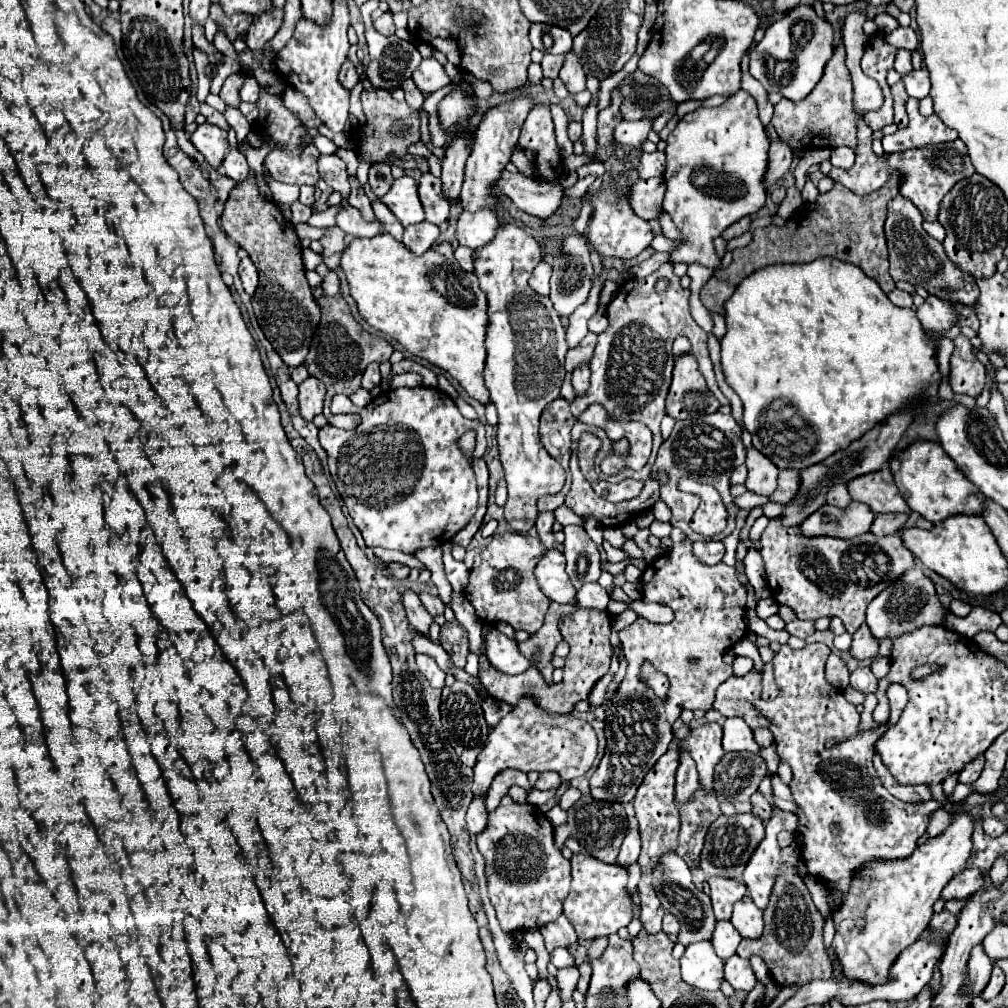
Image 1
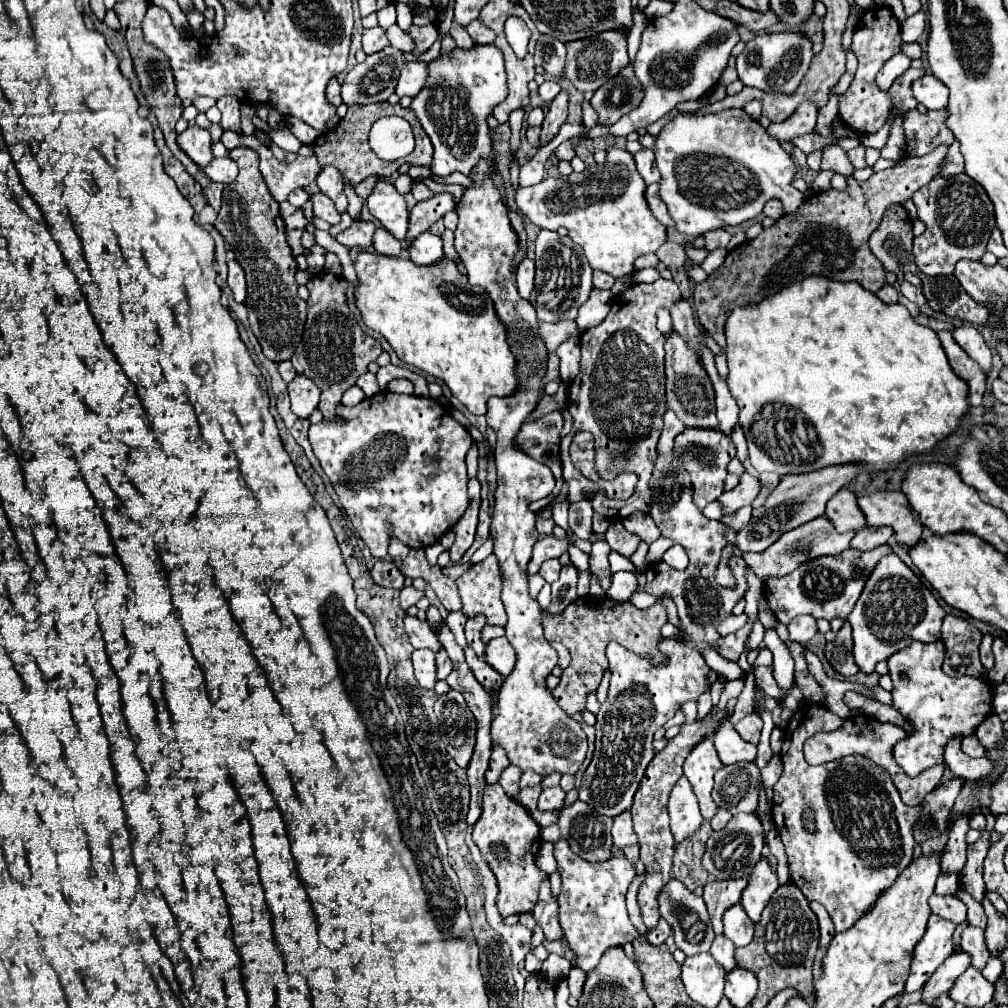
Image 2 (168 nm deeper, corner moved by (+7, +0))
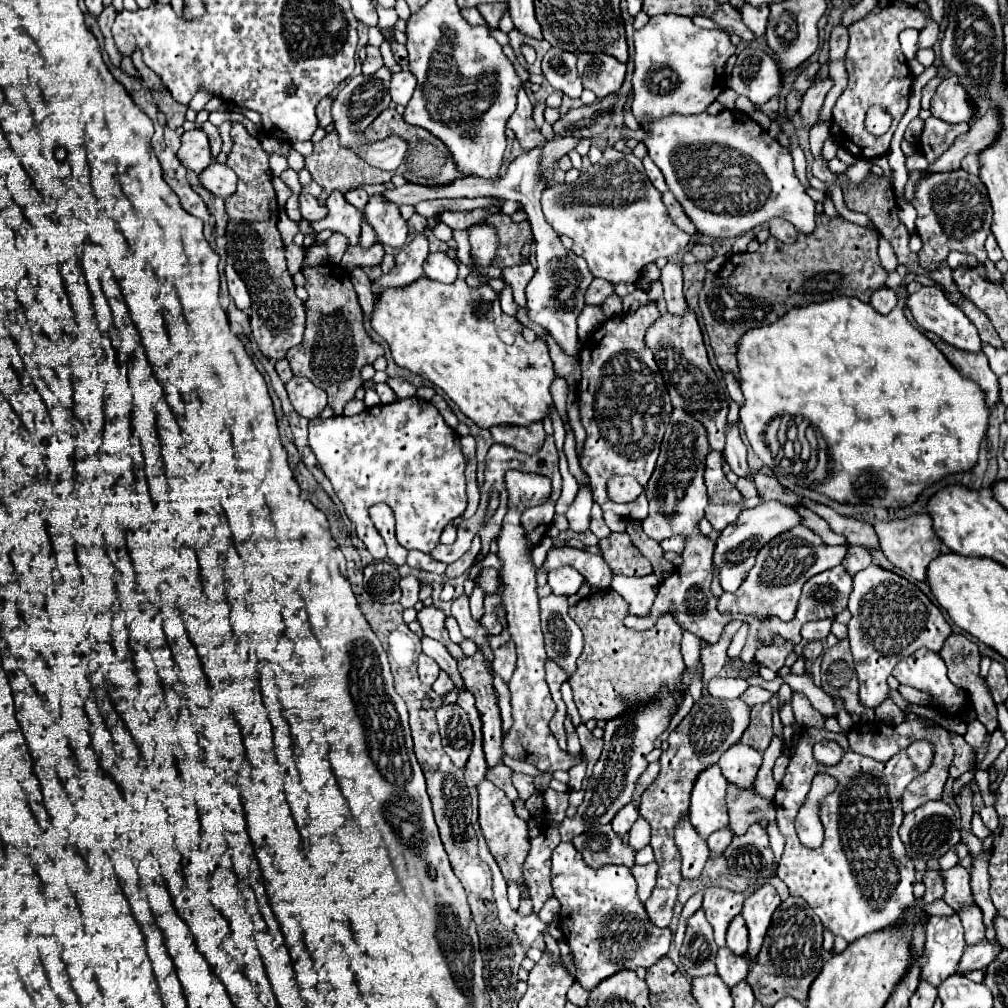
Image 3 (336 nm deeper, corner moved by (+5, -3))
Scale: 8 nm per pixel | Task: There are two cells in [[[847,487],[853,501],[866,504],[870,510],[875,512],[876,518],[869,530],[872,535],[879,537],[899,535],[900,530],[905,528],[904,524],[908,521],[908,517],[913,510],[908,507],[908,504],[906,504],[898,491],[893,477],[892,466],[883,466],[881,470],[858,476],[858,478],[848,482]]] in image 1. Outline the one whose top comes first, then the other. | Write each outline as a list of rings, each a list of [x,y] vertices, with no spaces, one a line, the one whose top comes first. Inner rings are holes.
[[[890,465],[854,478],[848,482],[847,487],[853,501],[866,504],[875,515],[889,513],[911,515],[913,512],[898,491]]]
[[[903,513],[879,514],[870,527],[869,532],[874,536],[899,535],[900,530],[905,528],[909,515]]]

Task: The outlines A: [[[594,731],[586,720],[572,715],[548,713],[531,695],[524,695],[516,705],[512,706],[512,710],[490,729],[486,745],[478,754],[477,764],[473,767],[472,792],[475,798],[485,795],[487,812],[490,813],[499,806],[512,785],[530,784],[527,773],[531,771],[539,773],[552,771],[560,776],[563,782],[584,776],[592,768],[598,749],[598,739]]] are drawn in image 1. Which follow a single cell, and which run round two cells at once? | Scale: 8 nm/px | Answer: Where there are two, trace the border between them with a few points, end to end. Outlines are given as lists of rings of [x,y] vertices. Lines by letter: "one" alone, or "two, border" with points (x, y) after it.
A: two, border (526, 773), (513, 767), (500, 771), (491, 780), (485, 795)

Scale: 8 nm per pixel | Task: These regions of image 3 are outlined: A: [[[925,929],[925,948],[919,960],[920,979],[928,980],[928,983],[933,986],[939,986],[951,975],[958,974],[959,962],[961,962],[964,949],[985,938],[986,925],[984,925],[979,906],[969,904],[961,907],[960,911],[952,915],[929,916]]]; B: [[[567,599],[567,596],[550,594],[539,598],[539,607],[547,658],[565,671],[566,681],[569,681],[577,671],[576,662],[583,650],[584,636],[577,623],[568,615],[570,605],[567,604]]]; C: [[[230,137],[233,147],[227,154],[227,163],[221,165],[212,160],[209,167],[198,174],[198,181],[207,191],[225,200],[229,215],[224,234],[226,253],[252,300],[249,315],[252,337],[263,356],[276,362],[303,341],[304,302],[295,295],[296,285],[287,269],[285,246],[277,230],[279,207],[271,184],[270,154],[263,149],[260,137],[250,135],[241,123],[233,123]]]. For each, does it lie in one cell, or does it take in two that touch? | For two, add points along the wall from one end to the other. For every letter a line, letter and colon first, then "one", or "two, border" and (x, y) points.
A: two, border (958, 912), (958, 917), (964, 930), (963, 938), (966, 945)
B: one
C: two, border (225, 164), (235, 173), (237, 181), (234, 191), (224, 199)

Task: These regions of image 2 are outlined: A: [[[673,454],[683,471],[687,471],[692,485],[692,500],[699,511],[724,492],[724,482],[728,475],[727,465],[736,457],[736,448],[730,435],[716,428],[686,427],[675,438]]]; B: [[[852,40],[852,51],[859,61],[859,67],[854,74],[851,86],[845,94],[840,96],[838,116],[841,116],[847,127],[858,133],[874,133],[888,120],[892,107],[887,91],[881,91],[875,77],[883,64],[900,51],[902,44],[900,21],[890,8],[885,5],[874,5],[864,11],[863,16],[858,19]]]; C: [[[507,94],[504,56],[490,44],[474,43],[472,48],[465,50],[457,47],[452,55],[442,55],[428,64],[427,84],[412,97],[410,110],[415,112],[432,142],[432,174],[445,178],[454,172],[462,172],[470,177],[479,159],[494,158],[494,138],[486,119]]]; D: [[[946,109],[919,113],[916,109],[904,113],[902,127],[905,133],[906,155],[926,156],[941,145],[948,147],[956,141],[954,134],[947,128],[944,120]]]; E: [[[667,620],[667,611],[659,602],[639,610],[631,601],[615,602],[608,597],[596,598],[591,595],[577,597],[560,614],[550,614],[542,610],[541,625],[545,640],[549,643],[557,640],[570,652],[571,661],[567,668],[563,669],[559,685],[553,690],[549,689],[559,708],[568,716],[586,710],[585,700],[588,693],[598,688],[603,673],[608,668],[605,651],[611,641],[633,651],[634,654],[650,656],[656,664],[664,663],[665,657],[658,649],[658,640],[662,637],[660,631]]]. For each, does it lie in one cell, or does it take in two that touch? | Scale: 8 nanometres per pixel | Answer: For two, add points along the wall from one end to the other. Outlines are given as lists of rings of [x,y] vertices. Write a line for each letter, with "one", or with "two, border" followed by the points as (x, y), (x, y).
A: one
B: one
C: one
D: one
E: one

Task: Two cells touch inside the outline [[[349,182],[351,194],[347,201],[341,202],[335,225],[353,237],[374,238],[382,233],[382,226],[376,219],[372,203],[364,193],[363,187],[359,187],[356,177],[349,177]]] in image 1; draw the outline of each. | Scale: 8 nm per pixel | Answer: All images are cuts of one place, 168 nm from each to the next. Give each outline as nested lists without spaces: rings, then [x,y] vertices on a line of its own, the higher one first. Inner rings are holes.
[[[349,177],[349,182],[351,185],[351,194],[347,197],[348,204],[353,208],[357,208],[364,220],[374,221],[374,219],[376,219],[376,215],[373,212],[372,203],[364,193],[365,191],[363,187],[359,187],[356,177]]]
[[[347,201],[340,204],[339,212],[336,214],[335,225],[341,228],[345,234],[357,238],[374,238],[382,233],[380,221],[367,221],[357,208],[353,208]]]

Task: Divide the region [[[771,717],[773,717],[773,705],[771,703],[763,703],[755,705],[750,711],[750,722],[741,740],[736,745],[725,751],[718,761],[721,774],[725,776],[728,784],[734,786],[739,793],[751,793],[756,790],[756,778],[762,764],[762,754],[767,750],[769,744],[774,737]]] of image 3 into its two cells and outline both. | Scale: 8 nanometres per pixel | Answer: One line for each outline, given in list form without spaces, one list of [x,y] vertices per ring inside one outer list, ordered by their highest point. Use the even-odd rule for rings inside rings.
[[[763,703],[755,705],[750,711],[750,722],[744,735],[741,736],[740,743],[751,746],[759,751],[765,752],[774,737],[771,717],[773,717],[773,705],[771,703]]]
[[[736,743],[718,761],[721,774],[739,793],[756,790],[756,778],[762,764],[762,753],[744,743]]]

